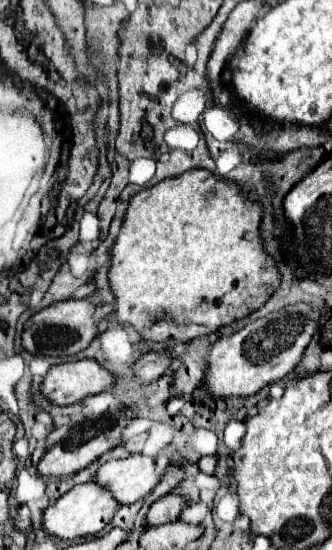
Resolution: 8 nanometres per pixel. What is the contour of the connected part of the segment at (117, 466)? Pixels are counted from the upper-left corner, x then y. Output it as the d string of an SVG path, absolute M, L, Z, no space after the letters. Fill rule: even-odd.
M129 455L127 459L107 461L93 479L103 483L121 505L127 505L147 497L161 481L161 475L153 457Z

